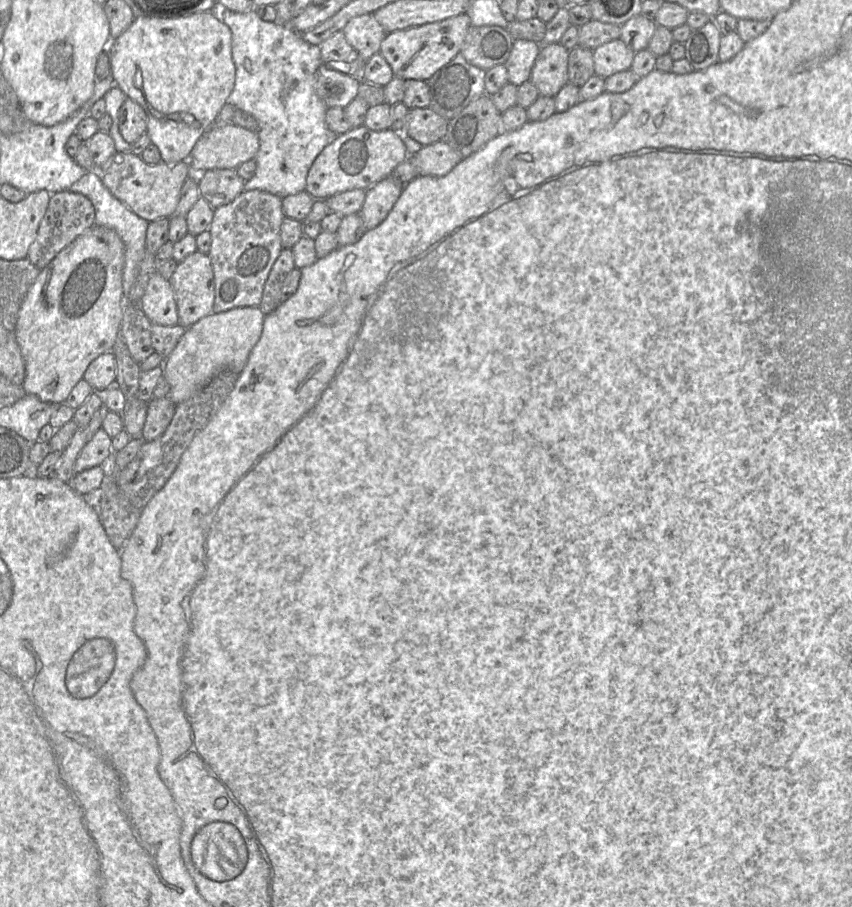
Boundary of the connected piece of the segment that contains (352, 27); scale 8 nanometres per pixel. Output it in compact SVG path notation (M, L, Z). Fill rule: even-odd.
M373 13L354 17L342 29L347 42L364 60L380 51L387 32L375 19Z

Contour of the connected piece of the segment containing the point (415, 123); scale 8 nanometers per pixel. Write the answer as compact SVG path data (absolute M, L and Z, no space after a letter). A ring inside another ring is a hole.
M428 107L412 108L406 116L404 135L422 146L430 145L443 139L448 121Z

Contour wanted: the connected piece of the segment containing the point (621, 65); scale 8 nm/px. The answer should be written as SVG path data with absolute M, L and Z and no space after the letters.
M615 39L593 50L594 73L601 78L630 70L634 52L621 39Z

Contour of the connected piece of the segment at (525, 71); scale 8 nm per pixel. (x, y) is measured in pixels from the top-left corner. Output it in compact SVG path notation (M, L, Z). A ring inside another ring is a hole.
M514 40L512 50L504 63L509 83L520 86L530 80L534 62L539 54L541 45L528 40Z

